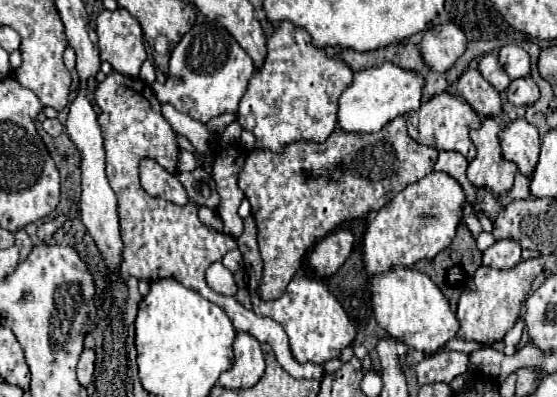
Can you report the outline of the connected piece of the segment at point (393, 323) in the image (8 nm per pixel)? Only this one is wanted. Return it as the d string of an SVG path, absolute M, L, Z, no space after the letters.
M391 267L385 273L371 277L371 307L377 323L399 341L405 341L411 349L421 353L435 353L441 345L457 335L459 321L451 311L449 301L441 289L429 279L429 275L413 267Z

